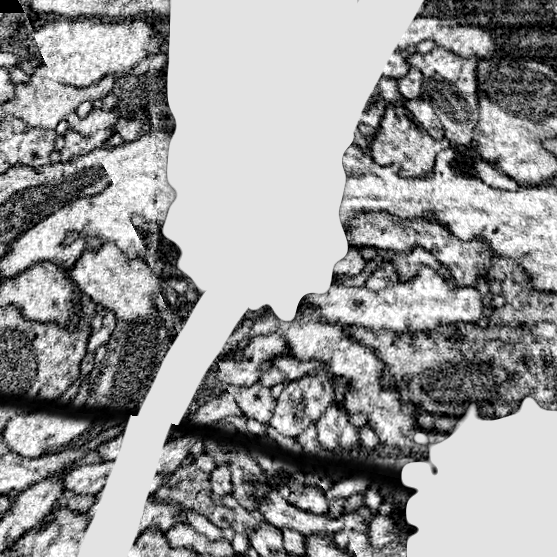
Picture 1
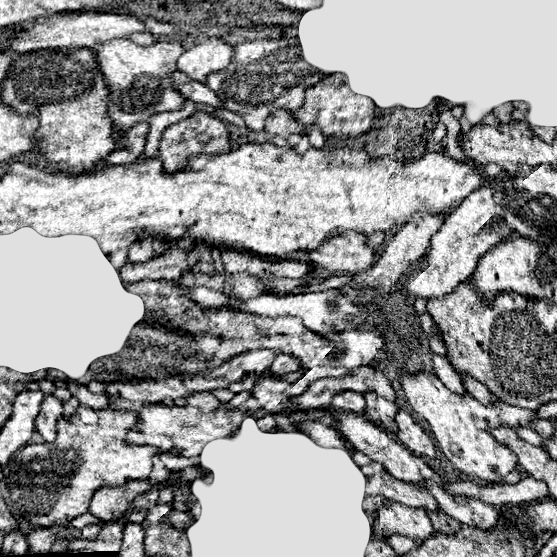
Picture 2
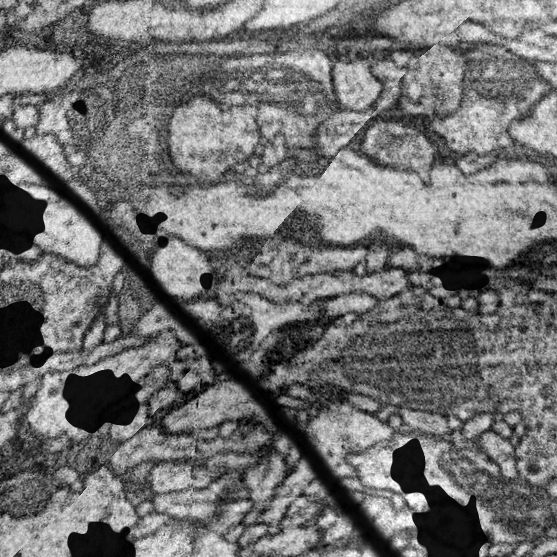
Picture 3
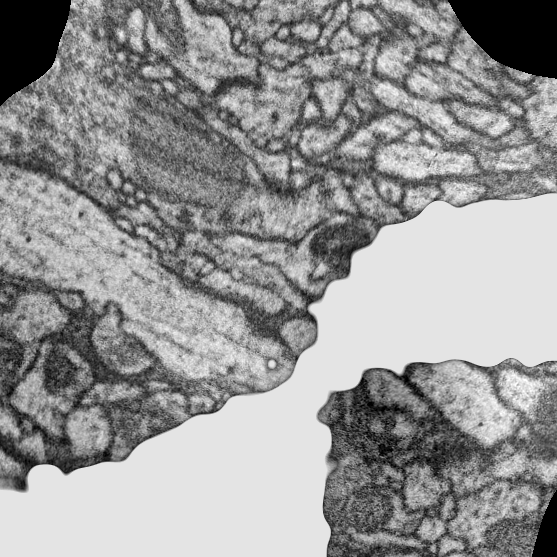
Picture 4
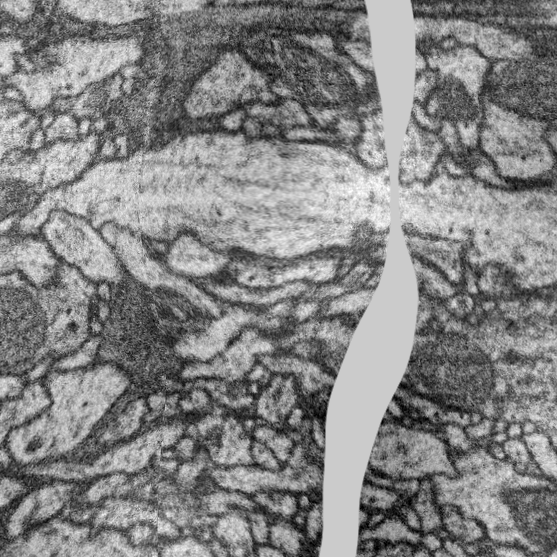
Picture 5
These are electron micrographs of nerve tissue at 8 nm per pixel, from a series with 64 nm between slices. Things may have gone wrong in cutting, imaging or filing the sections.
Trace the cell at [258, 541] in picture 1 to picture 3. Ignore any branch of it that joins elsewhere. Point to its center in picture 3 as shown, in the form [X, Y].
[265, 478]

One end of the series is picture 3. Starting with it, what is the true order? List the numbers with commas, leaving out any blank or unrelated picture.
3, 4, 2, 5, 1

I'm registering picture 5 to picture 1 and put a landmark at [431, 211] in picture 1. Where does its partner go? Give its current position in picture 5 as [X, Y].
[423, 214]

